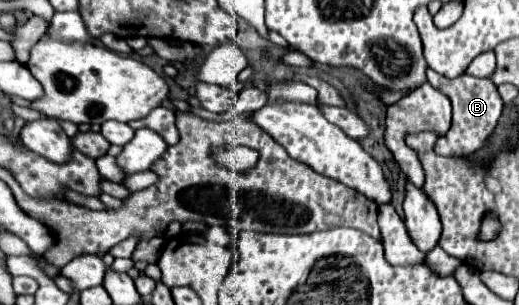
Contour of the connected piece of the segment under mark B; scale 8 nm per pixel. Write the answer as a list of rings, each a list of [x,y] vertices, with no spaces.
[[[433,69],[427,71],[427,81],[441,93],[445,93],[451,99],[453,105],[453,123],[449,133],[445,133],[437,145],[435,145],[435,153],[439,155],[447,155],[447,157],[467,157],[473,155],[477,149],[483,147],[485,139],[491,135],[491,131],[495,129],[501,111],[503,111],[503,101],[497,93],[497,87],[489,81],[489,79],[477,79],[473,75],[461,75],[457,79],[447,79],[439,73],[435,73]]]

